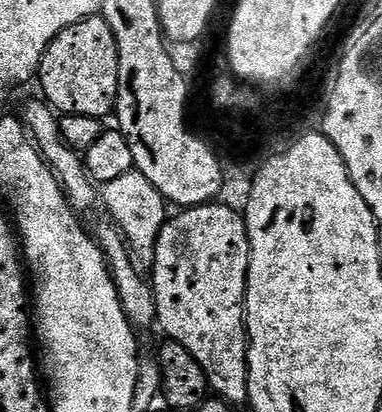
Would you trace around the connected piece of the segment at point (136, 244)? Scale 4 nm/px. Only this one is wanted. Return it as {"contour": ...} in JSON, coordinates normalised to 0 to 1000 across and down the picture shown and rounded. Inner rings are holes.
{"contour":[[[351,415],[312,425],[312,434],[291,434],[291,444],[262,451],[259,488],[262,495],[275,495],[275,507],[285,515],[283,534],[314,558],[314,570],[338,602],[343,638],[372,667],[387,665],[406,638],[416,561],[437,534],[437,490],[429,473],[411,461],[406,444],[395,444],[395,434]]]}

